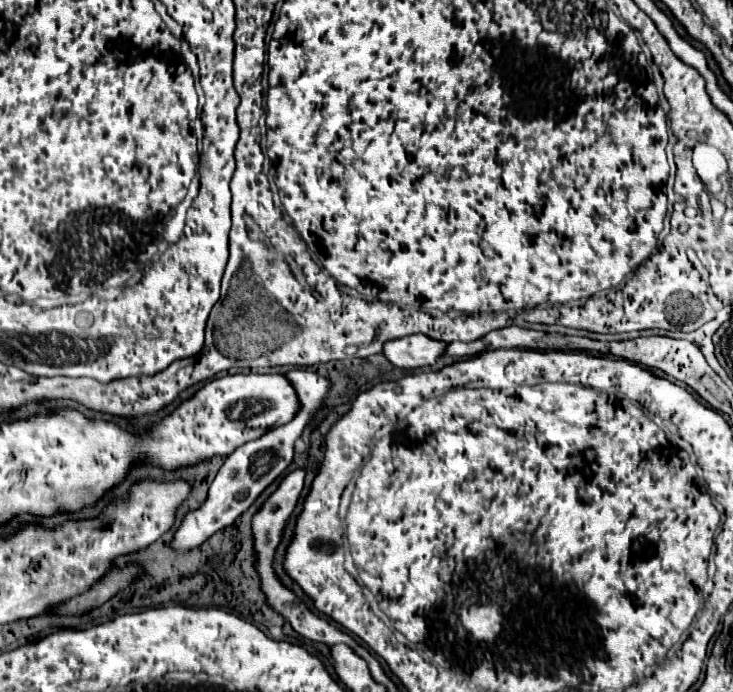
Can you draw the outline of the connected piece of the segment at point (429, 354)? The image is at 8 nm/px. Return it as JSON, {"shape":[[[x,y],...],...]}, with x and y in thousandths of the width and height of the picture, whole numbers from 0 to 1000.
{"shape":[[[559,483],[527,494],[524,514],[543,532],[578,532],[595,526],[595,520],[606,514],[606,503],[611,503],[611,497],[581,483]]]}

